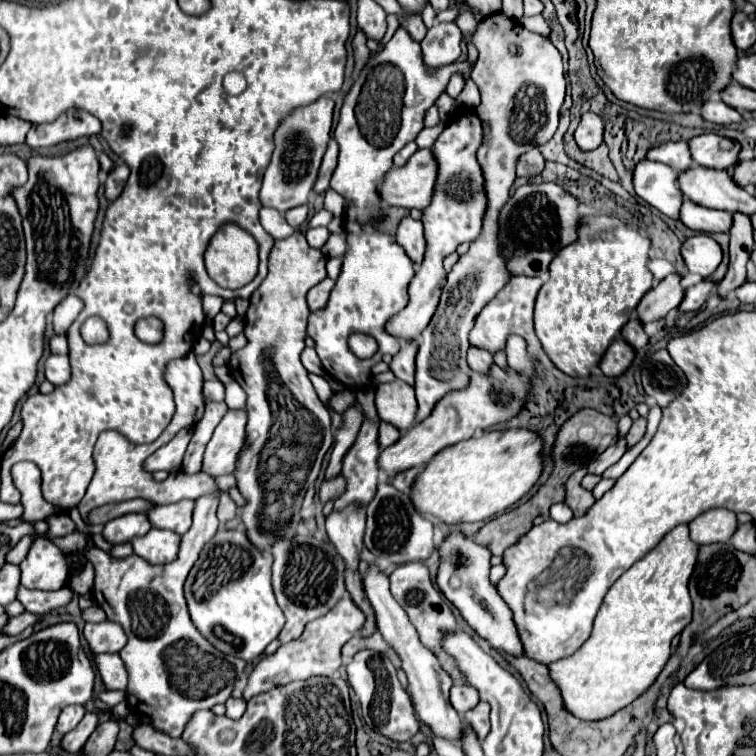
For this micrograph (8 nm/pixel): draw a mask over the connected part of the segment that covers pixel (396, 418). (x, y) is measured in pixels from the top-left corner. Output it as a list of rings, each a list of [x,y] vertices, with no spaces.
[[[402,380],[380,384],[376,390],[376,410],[382,420],[404,432],[412,426],[418,410],[414,388],[410,384],[402,384]]]

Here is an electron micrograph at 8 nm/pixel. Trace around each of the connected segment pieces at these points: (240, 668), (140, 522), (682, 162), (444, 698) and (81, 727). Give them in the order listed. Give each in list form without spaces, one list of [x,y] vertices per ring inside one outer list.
[[[218,494],[204,496],[196,500],[196,508],[192,514],[192,526],[190,530],[180,538],[180,550],[178,558],[170,564],[162,566],[148,566],[150,574],[144,574],[144,560],[136,554],[114,560],[100,548],[90,548],[84,556],[94,564],[96,570],[96,584],[92,588],[94,602],[106,612],[106,616],[118,624],[122,624],[128,644],[120,650],[120,658],[128,672],[128,688],[126,688],[126,702],[130,704],[130,712],[136,716],[150,716],[152,726],[172,738],[178,738],[190,720],[190,716],[196,710],[210,710],[214,704],[224,704],[226,698],[232,694],[234,682],[240,674],[244,674],[244,660],[238,660],[236,656],[226,656],[224,652],[218,652],[192,624],[186,600],[184,600],[184,580],[198,560],[198,554],[202,546],[212,540],[218,528],[216,518],[216,506],[218,506]]]
[[[138,512],[138,514],[124,514],[124,516],[118,516],[110,522],[104,524],[104,530],[102,530],[102,538],[116,546],[116,544],[124,544],[124,542],[130,542],[134,536],[144,536],[148,530],[150,530],[150,522],[146,518],[146,514]]]
[[[662,142],[654,148],[650,148],[646,158],[656,160],[656,162],[664,162],[670,168],[674,168],[676,172],[682,172],[694,164],[686,142]]]
[[[378,564],[370,566],[370,572],[364,576],[362,582],[364,582],[366,598],[376,614],[376,628],[382,634],[382,638],[390,644],[390,648],[394,648],[394,652],[398,654],[398,658],[402,662],[402,670],[406,672],[406,678],[408,678],[408,696],[410,696],[410,702],[412,702],[418,718],[432,730],[434,736],[446,738],[454,744],[460,744],[460,738],[464,734],[464,722],[460,720],[458,712],[454,712],[454,708],[448,700],[448,692],[452,686],[450,674],[438,664],[438,658],[434,656],[434,652],[430,652],[430,648],[426,648],[418,640],[416,628],[410,624],[404,608],[400,608],[400,604],[392,598],[388,576],[380,570]]]
[[[86,712],[86,716],[80,720],[80,724],[72,732],[62,736],[60,748],[68,754],[74,754],[74,752],[82,750],[82,746],[86,744],[88,736],[94,732],[96,726],[98,726],[98,714],[96,712]]]

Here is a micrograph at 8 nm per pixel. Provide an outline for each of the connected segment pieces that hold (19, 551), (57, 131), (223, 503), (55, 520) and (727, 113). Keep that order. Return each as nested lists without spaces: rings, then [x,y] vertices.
[[[22,538],[22,540],[20,540],[20,544],[16,544],[16,546],[8,552],[6,560],[8,560],[8,562],[12,562],[12,564],[20,564],[20,562],[26,558],[28,548],[30,548],[32,540],[34,540],[34,538]]]
[[[70,108],[64,116],[58,116],[54,122],[48,124],[32,124],[30,132],[26,134],[26,144],[30,148],[40,146],[52,146],[58,142],[74,140],[80,136],[92,136],[100,132],[100,120],[96,116],[90,116],[88,112]]]
[[[222,492],[222,494],[220,494],[220,512],[218,512],[220,522],[230,520],[232,514],[236,514],[236,504],[234,504],[234,500],[232,500],[226,492]]]
[[[58,514],[58,516],[50,516],[48,520],[48,534],[52,536],[68,536],[72,532],[76,532],[76,524],[72,522],[72,518],[68,514]]]
[[[706,102],[702,106],[702,116],[716,124],[734,124],[742,120],[742,114],[724,102]]]

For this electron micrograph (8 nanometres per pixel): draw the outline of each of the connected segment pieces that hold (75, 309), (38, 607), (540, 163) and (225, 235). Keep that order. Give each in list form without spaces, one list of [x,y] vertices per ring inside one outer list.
[[[74,294],[66,296],[66,300],[62,300],[62,304],[58,304],[58,308],[54,310],[54,320],[52,320],[54,332],[56,334],[66,334],[66,330],[76,320],[80,310],[82,310],[82,300]]]
[[[18,586],[16,600],[24,606],[26,612],[44,614],[44,612],[50,612],[58,606],[66,606],[72,600],[72,590],[60,588],[54,592],[44,592],[44,590],[30,590],[30,588]]]
[[[532,148],[530,152],[526,152],[526,154],[522,154],[520,158],[518,158],[518,176],[522,178],[530,178],[530,176],[536,176],[536,174],[540,174],[542,170],[544,170],[544,164],[546,164],[546,160],[544,160],[544,156],[540,154],[540,150],[538,148]]]
[[[236,224],[222,226],[214,238],[210,240],[210,246],[206,250],[206,270],[210,278],[219,286],[228,289],[238,289],[248,284],[257,274],[259,264],[258,244],[252,235]]]

